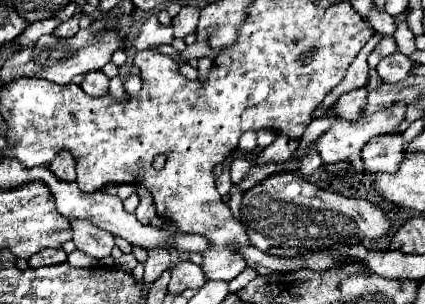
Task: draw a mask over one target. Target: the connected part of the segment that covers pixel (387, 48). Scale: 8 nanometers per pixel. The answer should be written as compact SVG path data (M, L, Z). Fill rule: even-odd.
M385 36L385 38L377 44L377 48L371 52L371 56L369 56L369 68L375 68L385 56L395 54L395 52L397 52L397 44L395 44L395 40L393 40L391 36Z

